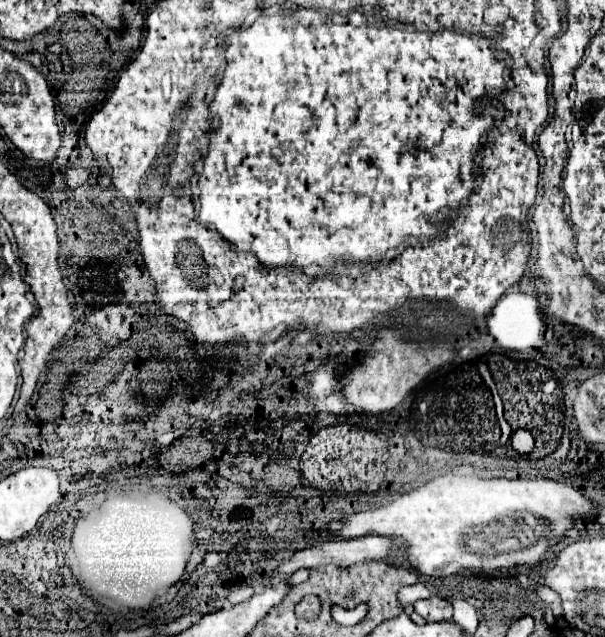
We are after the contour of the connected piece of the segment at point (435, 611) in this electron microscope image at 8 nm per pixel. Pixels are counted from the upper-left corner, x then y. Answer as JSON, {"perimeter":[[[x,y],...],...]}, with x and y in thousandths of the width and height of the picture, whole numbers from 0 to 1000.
{"perimeter":[[[724,934],[684,947],[684,959],[691,965],[698,965],[704,975],[747,972],[747,948]]]}

